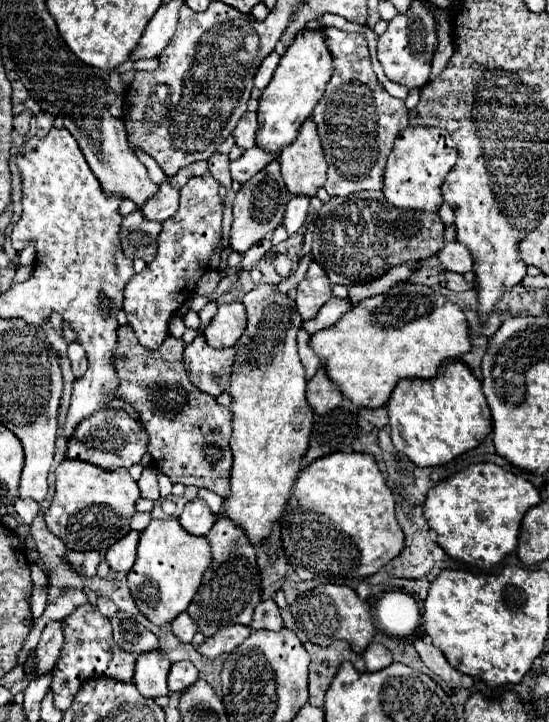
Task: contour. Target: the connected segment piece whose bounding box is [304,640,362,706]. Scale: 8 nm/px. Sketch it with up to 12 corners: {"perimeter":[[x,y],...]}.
{"perimeter":[[304,644],[310,654],[310,704],[324,706],[344,660],[362,660],[350,644]]}

